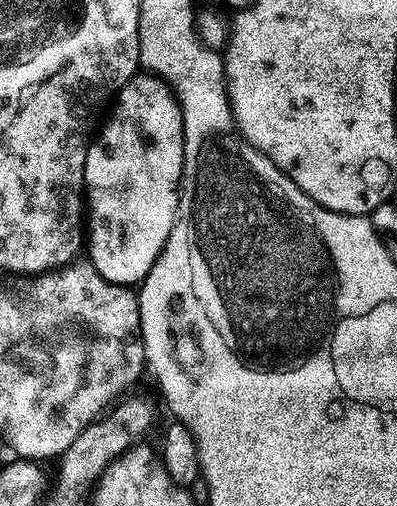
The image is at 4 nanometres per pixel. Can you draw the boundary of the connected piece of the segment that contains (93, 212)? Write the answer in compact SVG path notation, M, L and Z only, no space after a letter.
M151 72L137 73L131 78L116 95L111 103L112 115L108 118L108 123L100 130L100 138L93 137L88 147L86 164L84 165L84 189L86 191L86 254L92 265L106 281L125 287L135 287L143 282L145 276L150 272L150 268L158 260L170 232L174 228L176 210L180 207L180 188L184 176L184 121L180 104L176 101L176 95L172 93L172 87L162 78L157 78Z

